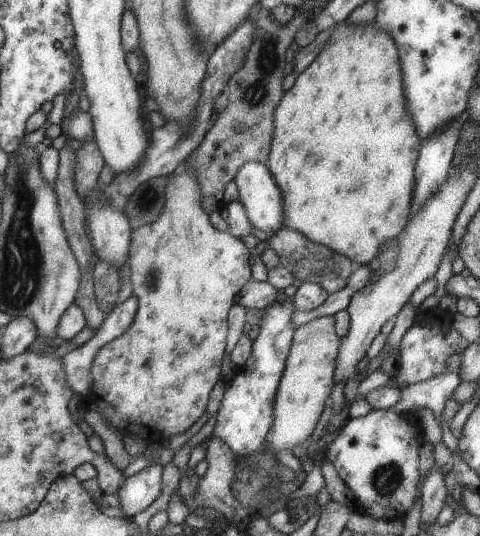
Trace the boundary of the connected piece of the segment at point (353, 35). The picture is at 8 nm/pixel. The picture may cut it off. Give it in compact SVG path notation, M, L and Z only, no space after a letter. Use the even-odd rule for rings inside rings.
M375 21L357 26L357 24L337 23L335 32L321 47L315 60L307 65L307 70L301 71L296 77L293 85L284 91L283 97L279 100L272 116L273 134L271 136L270 151L267 162L267 170L273 175L273 180L277 183L277 188L281 192L281 202L283 202L283 226L279 230L295 230L303 234L307 240L313 244L327 246L329 250L347 257L350 261L360 265L366 265L379 252L379 246L391 238L395 238L409 217L409 202L413 194L413 172L418 157L418 150L421 142L415 132L411 116L405 112L403 104L403 74L401 74L401 64L397 56L397 48L389 32L383 28L375 26Z

